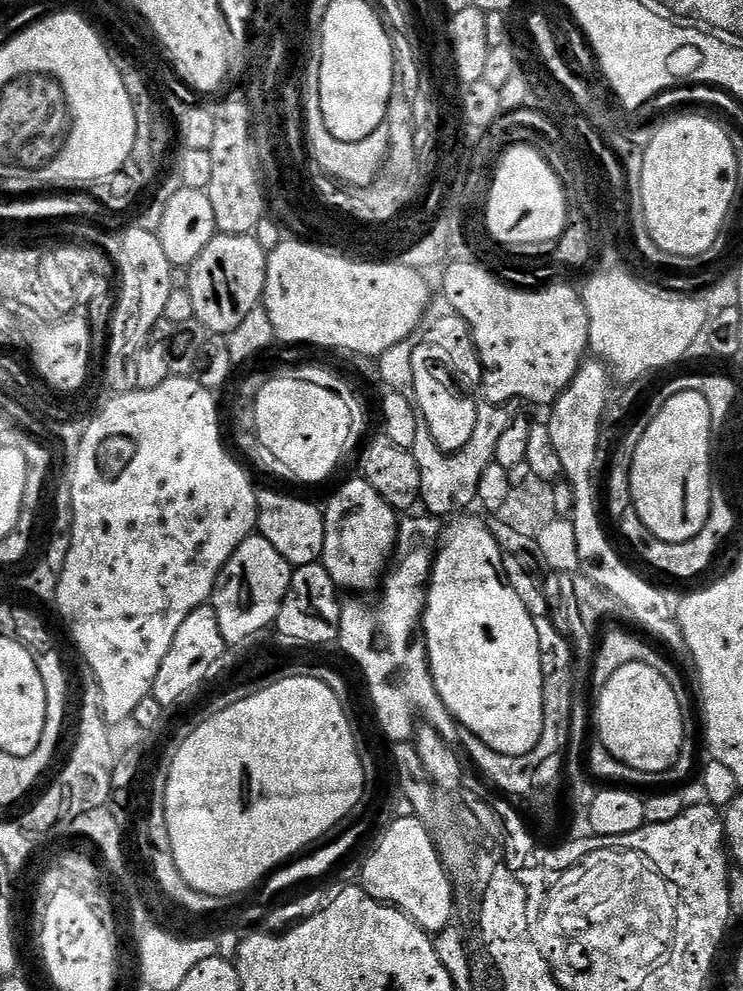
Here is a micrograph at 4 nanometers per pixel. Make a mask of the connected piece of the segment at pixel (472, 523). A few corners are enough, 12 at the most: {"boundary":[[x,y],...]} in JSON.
{"boundary":[[483,519],[439,545],[422,635],[447,715],[525,756],[538,630]]}

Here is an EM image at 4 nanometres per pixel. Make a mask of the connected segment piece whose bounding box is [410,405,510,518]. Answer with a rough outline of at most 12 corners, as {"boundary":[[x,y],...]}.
{"boundary":[[487,405],[462,450],[446,453],[426,423],[410,451],[421,505],[445,518],[477,499],[510,419]]}

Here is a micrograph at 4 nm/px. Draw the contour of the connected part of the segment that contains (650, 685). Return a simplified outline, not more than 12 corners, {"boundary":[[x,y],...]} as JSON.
{"boundary":[[645,664],[599,689],[599,743],[665,772],[684,732],[670,682]]}

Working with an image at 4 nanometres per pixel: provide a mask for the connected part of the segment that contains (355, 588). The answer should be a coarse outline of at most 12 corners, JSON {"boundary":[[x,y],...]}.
{"boundary":[[363,478],[323,505],[337,589],[381,583],[398,513]]}

